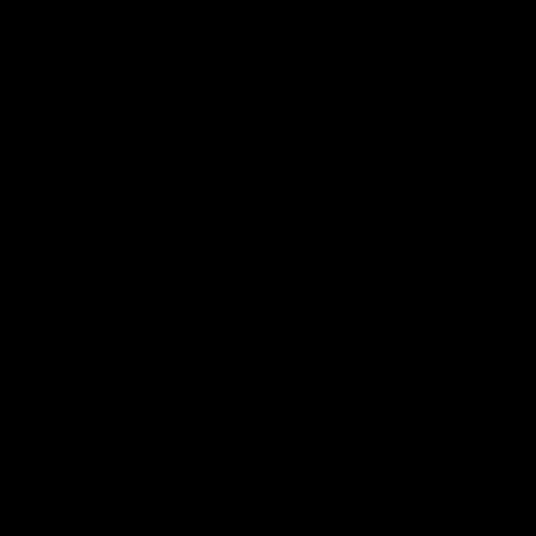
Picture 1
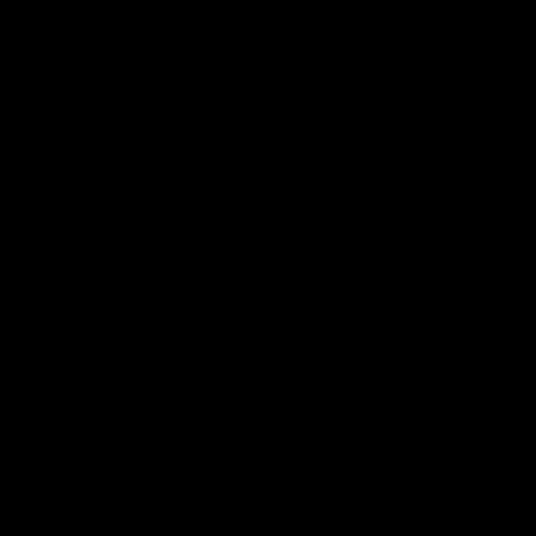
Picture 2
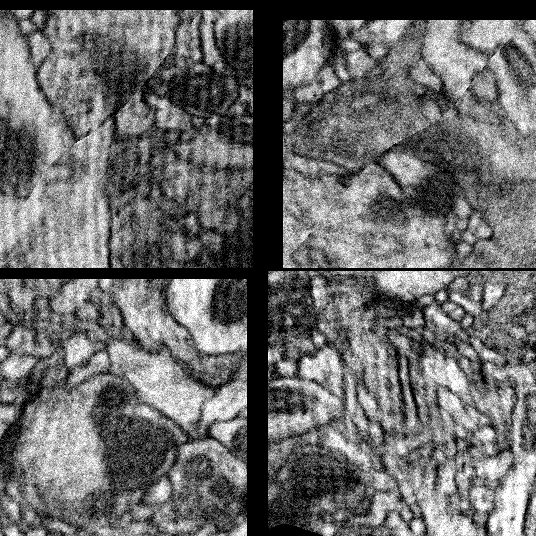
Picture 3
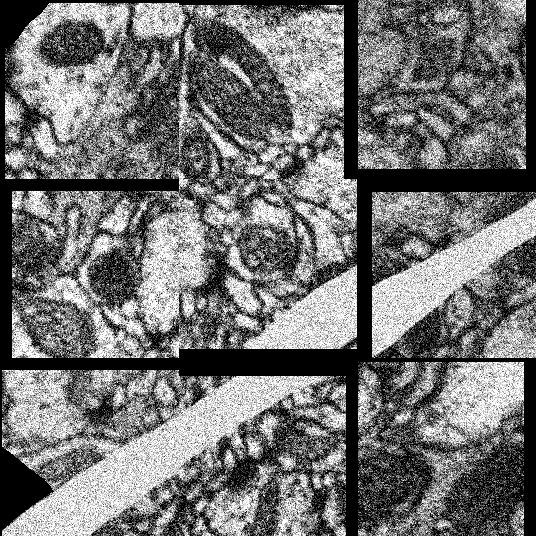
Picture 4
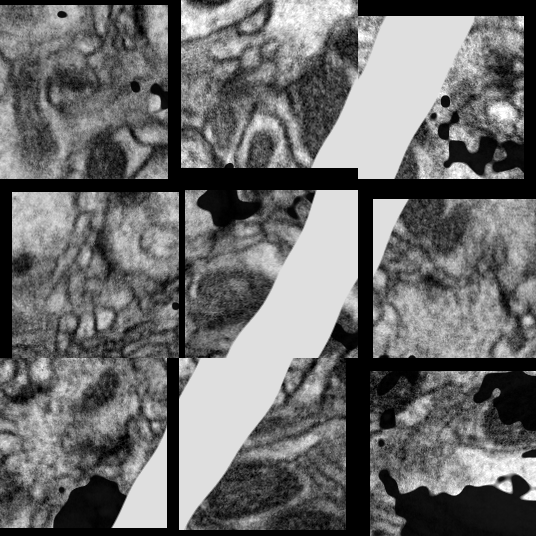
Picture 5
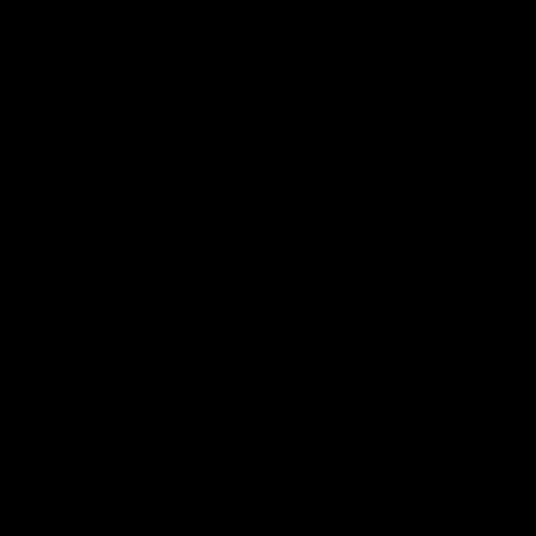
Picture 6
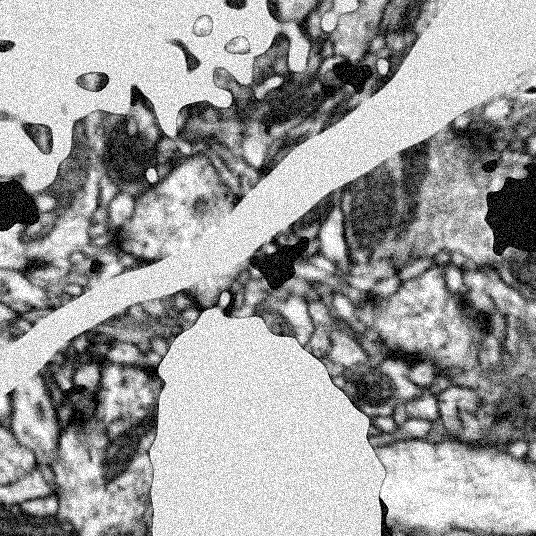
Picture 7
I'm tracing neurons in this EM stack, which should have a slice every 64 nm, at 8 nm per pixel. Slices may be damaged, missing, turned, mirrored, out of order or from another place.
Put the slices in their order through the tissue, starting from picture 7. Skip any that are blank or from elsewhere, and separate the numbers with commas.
7, 4, 5, 3

